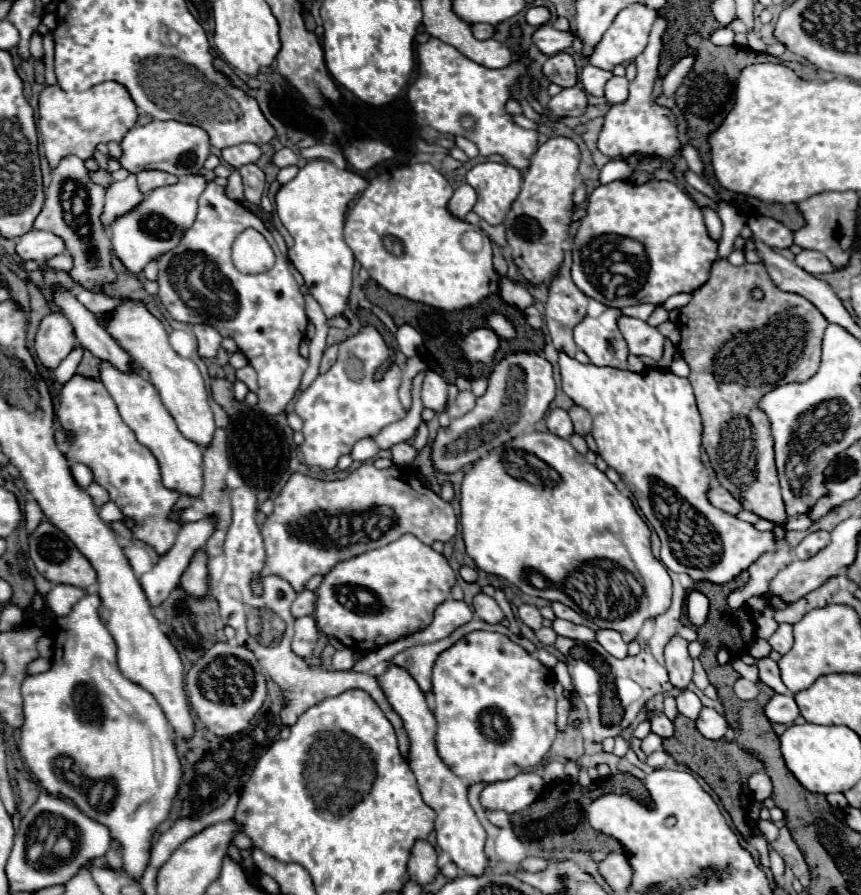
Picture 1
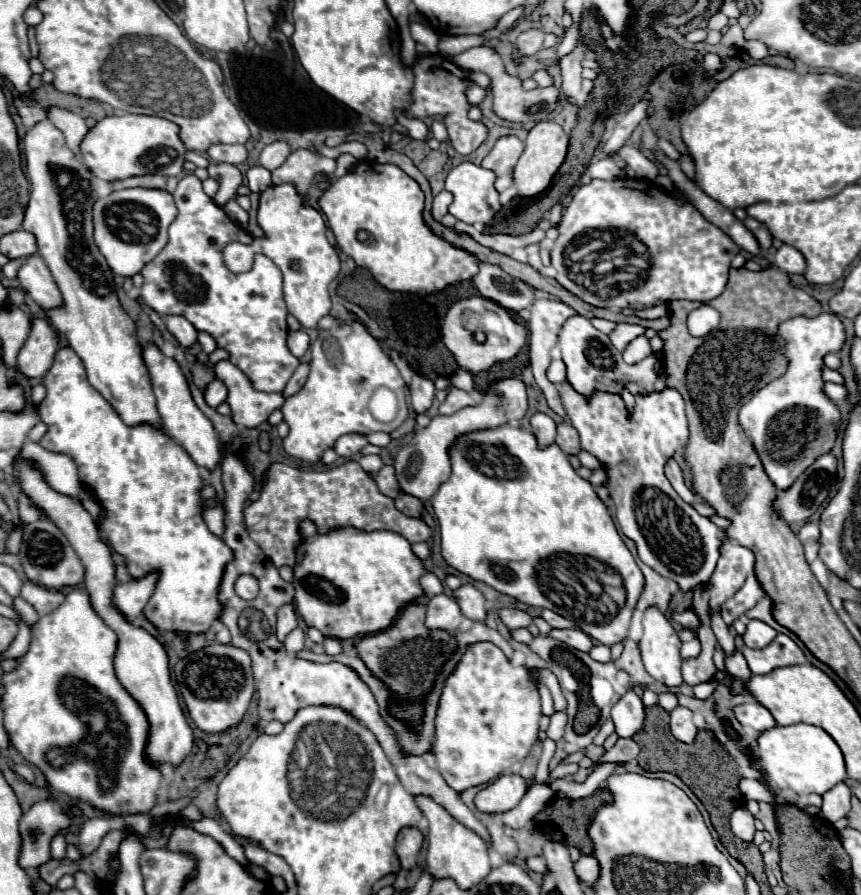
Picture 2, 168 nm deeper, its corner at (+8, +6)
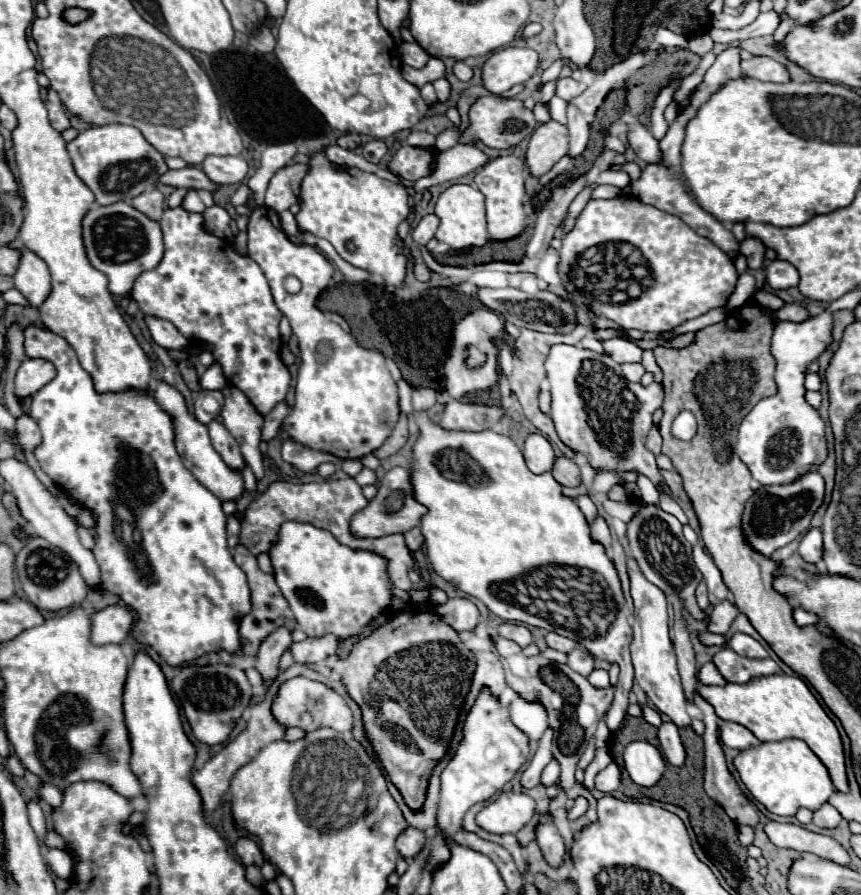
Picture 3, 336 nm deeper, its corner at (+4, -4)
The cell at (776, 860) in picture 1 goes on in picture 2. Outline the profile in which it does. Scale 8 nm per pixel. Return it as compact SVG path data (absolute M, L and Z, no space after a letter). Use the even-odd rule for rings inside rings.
M738 806L731 814L730 826L732 832L744 840L744 842L752 842L754 840L754 816L750 814L750 810L746 806Z

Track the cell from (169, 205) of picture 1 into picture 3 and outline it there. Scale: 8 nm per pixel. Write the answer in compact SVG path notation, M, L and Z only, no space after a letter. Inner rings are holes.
M116 202L110 206L92 204L92 208L82 218L82 238L90 264L106 274L112 296L126 296L132 290L136 276L156 268L160 256L164 254L160 224L146 218L126 202Z

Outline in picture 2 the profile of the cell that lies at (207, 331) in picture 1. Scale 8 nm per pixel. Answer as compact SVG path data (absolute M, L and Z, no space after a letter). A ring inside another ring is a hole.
M170 316L170 318L166 318L166 326L178 338L178 342L184 348L190 348L196 342L196 338L198 338L198 330L184 316Z

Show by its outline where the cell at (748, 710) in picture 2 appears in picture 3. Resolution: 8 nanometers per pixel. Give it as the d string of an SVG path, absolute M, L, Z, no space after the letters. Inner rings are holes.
M718 722L718 732L720 732L720 744L734 750L746 750L760 744L760 740L756 740L756 736L752 736L752 732L748 732L746 728L740 728L740 724Z

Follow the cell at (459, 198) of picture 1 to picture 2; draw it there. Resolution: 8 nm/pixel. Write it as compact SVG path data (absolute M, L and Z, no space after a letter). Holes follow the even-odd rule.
M442 190L438 196L434 196L434 204L432 204L432 214L436 220L440 220L446 212L448 212L448 206L452 204L452 194L448 190Z

